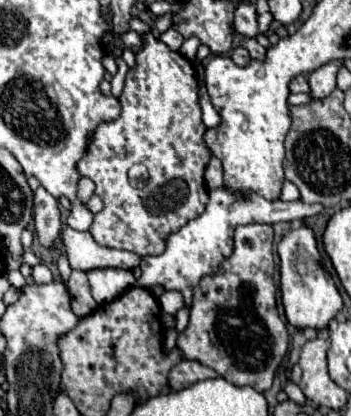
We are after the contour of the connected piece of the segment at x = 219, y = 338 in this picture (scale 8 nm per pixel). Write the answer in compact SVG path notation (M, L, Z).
M270 224L238 226L232 256L214 274L198 282L190 322L178 336L178 348L184 358L214 368L234 386L252 386L260 392L272 386L274 374L288 350L288 330L276 308L272 244L274 232Z

